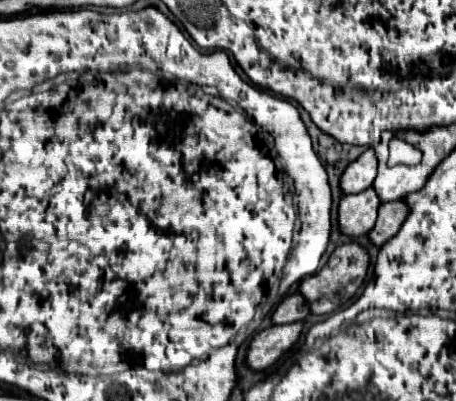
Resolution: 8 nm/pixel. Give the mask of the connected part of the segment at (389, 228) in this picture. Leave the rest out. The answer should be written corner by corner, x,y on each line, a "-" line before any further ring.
406,201
382,203
382,207
378,209
378,221
368,237
372,239
374,245
378,247
384,245
390,237
394,237
394,233
398,233
402,221
406,221
408,215
410,215
410,205
406,205

